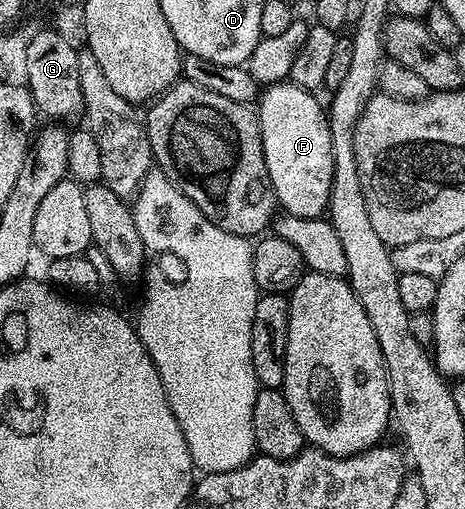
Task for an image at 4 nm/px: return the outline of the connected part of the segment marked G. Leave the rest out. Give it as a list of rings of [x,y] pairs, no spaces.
[[[42,27],[39,33],[27,47],[27,77],[25,84],[28,86],[31,95],[34,96],[34,107],[39,114],[52,117],[55,122],[62,123],[65,117],[79,116],[82,113],[82,96],[80,95],[80,67],[78,66],[79,50],[62,33],[54,29]]]

